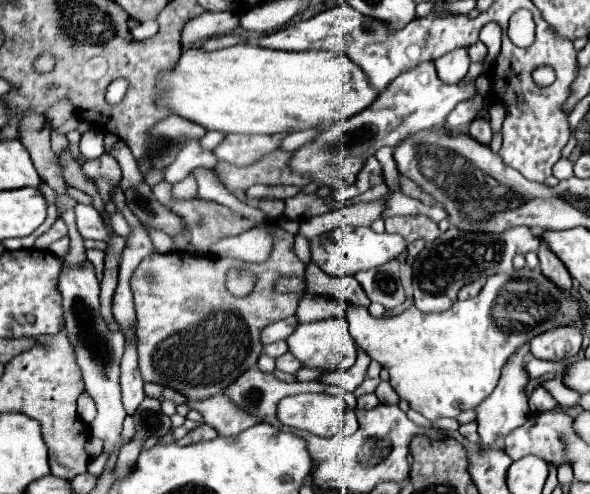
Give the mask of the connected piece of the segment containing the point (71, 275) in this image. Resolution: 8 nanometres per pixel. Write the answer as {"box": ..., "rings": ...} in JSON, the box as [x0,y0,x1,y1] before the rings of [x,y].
{"box":[58,262,126,452],"rings":[[[88,262],[84,268],[78,270],[64,270],[58,282],[58,292],[62,296],[64,308],[64,328],[68,332],[68,340],[76,352],[76,364],[82,370],[82,378],[86,390],[94,398],[98,406],[98,416],[90,424],[92,436],[104,440],[104,452],[112,452],[114,446],[120,442],[122,420],[126,418],[126,410],[120,400],[120,360],[124,354],[124,336],[116,330],[110,332],[108,322],[100,316],[100,284],[94,276],[94,266]]]}

